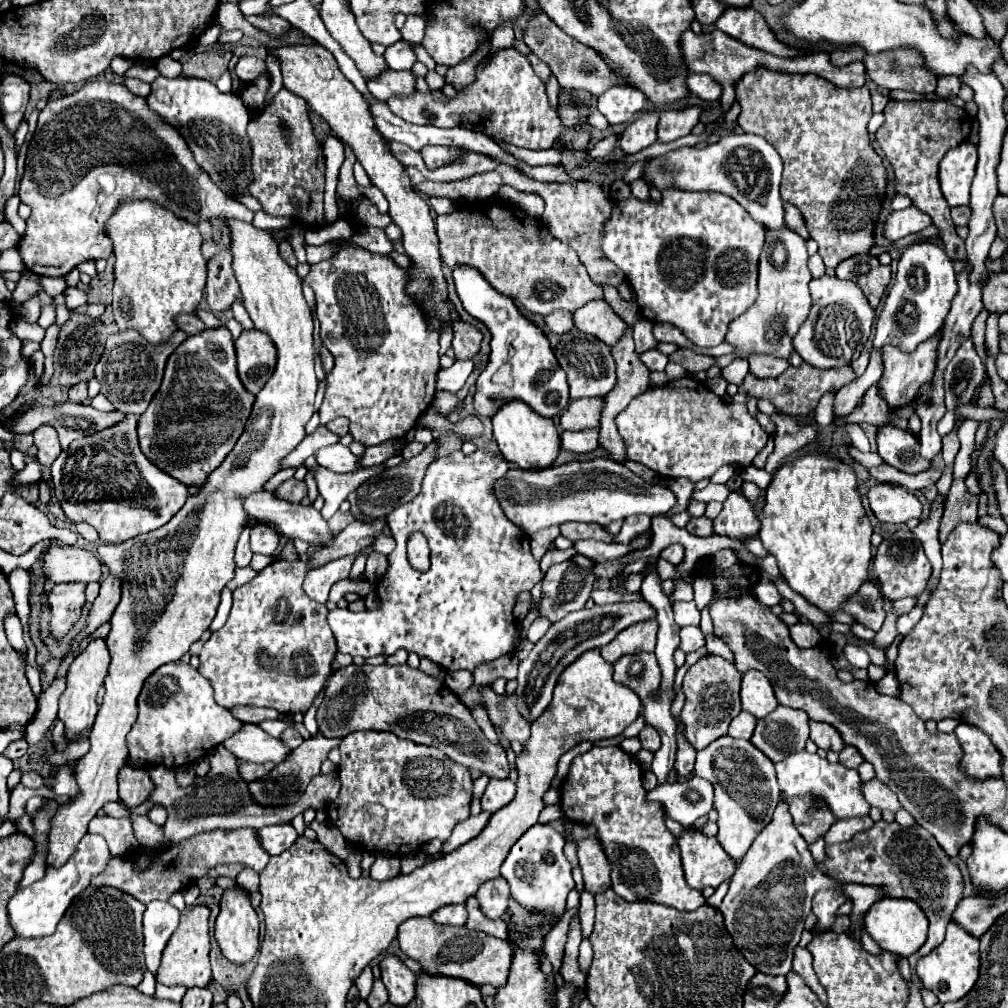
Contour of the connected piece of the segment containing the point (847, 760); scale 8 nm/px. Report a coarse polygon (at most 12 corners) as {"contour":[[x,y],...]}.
{"contour":[[854,745],[840,751],[840,763],[856,769],[864,759]]}

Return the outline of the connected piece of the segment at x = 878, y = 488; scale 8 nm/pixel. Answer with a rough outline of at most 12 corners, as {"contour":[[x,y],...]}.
{"contour":[[876,483],[868,491],[878,521],[920,519],[922,503],[908,489]]}

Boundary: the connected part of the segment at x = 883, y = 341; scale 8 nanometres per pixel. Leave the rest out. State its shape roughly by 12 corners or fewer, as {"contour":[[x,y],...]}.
{"contour":[[934,241],[908,245],[874,347],[914,351],[942,327],[956,275]]}

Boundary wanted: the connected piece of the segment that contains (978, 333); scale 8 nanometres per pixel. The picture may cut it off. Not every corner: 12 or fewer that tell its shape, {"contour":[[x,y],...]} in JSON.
{"contour":[[985,307],[975,318],[972,338],[978,355],[986,366],[985,330],[989,316]]}

